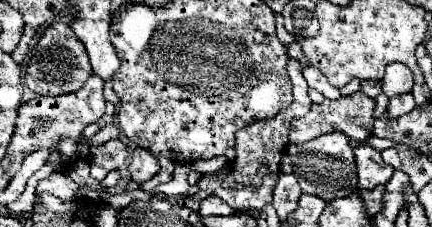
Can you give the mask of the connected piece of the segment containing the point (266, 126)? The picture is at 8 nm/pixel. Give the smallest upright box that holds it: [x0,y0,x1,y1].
[197,59,311,209]

